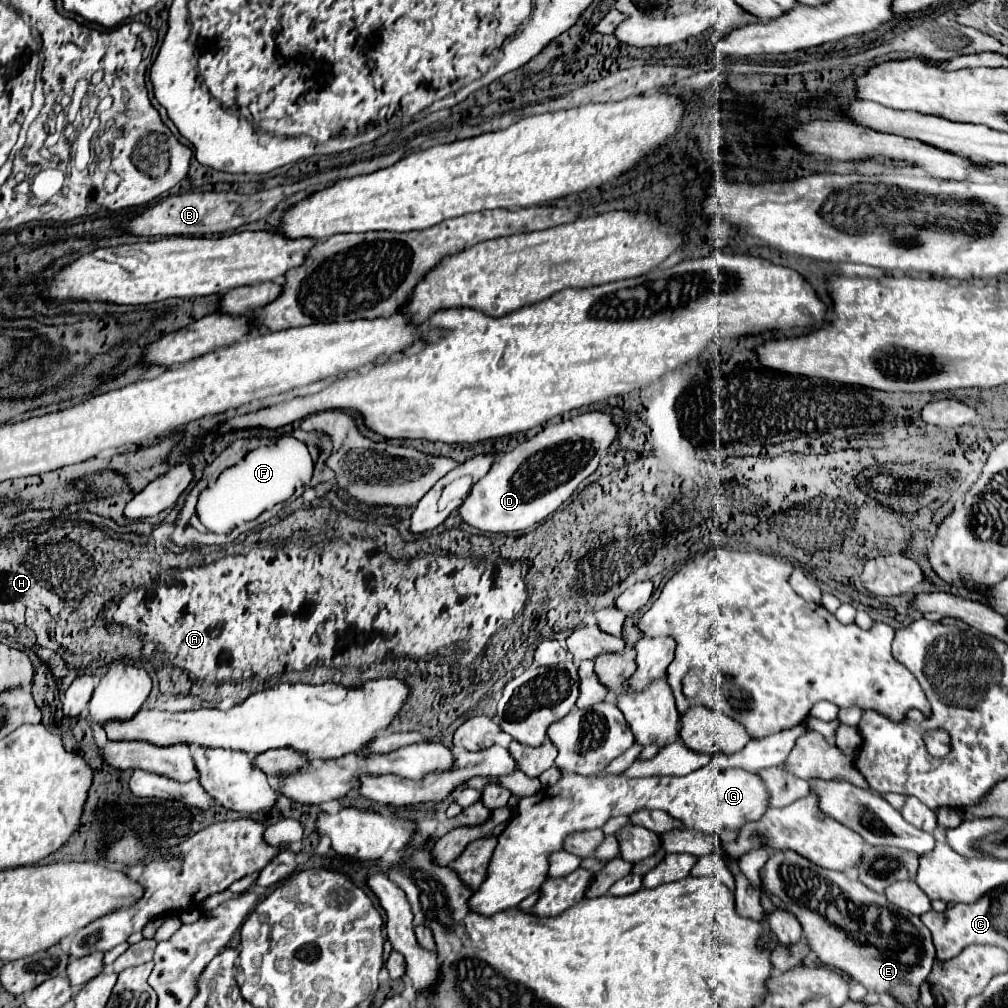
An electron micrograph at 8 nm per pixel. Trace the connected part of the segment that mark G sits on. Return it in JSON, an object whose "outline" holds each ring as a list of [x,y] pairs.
{"outline":[[[726,769],[716,775],[712,787],[704,795],[704,803],[698,807],[698,811],[688,821],[688,825],[692,829],[700,829],[710,835],[716,835],[720,827],[738,831],[744,823],[752,819],[760,819],[760,815],[764,815],[764,811],[768,809],[768,801],[770,801],[770,793],[758,773],[744,769]]]}

